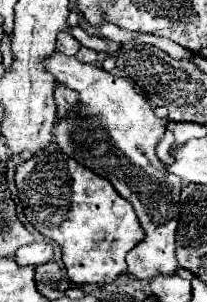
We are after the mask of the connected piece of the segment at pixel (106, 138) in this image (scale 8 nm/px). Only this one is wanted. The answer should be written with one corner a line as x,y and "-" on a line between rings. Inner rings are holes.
59,52
47,56
43,64
51,68
91,68
91,72
77,74
71,82
73,90
77,90
83,100
83,108
57,122
55,142
67,156
107,178
115,190
133,204
145,238
127,254
127,272
147,282
155,276
173,276
179,266
175,256
175,230
181,178
167,172
165,164
157,158
157,144
161,142
169,120
157,118
149,102
129,80
113,76
99,66
83,64
75,58
61,56

